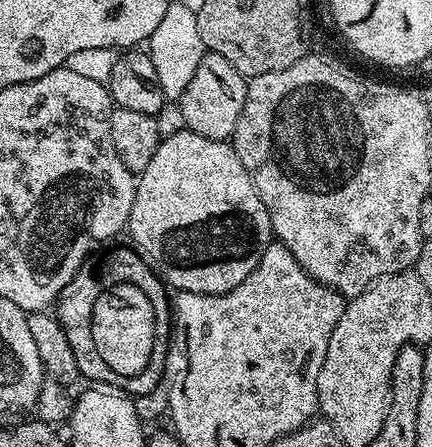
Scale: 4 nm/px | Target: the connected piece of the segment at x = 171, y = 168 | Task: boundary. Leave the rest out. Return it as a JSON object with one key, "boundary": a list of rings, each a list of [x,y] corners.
{"boundary":[[[179,131],[161,139],[150,166],[139,173],[126,232],[132,235],[131,247],[165,285],[194,294],[226,294],[250,278],[250,270],[262,262],[262,254],[273,243],[270,214],[229,141]]]}

